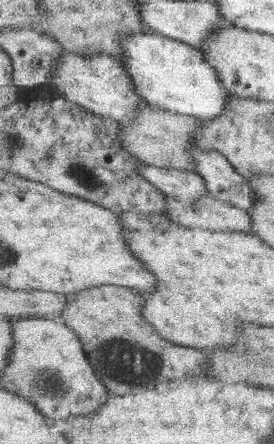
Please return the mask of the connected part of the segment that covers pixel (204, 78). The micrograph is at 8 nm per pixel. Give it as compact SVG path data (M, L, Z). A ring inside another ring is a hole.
M153 31L128 34L122 45L124 46L124 58L121 62L128 70L128 76L132 78L138 93L146 100L147 104L177 114L197 117L201 121L218 118L226 112L228 96L233 94L222 81L218 70L206 61L201 49Z

